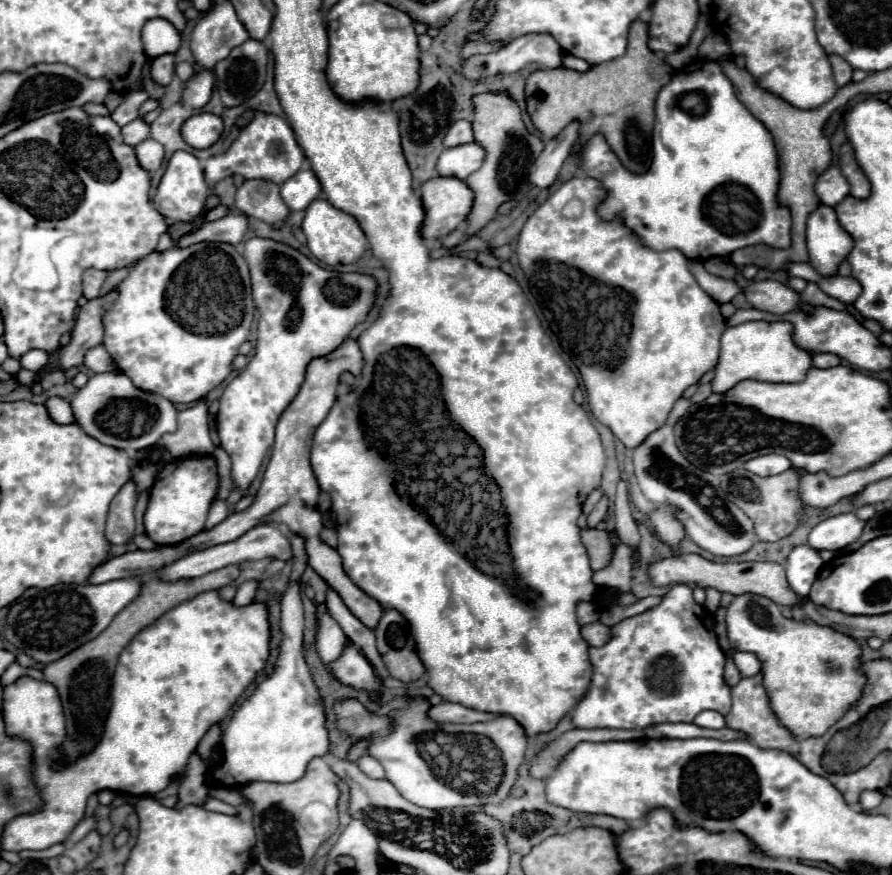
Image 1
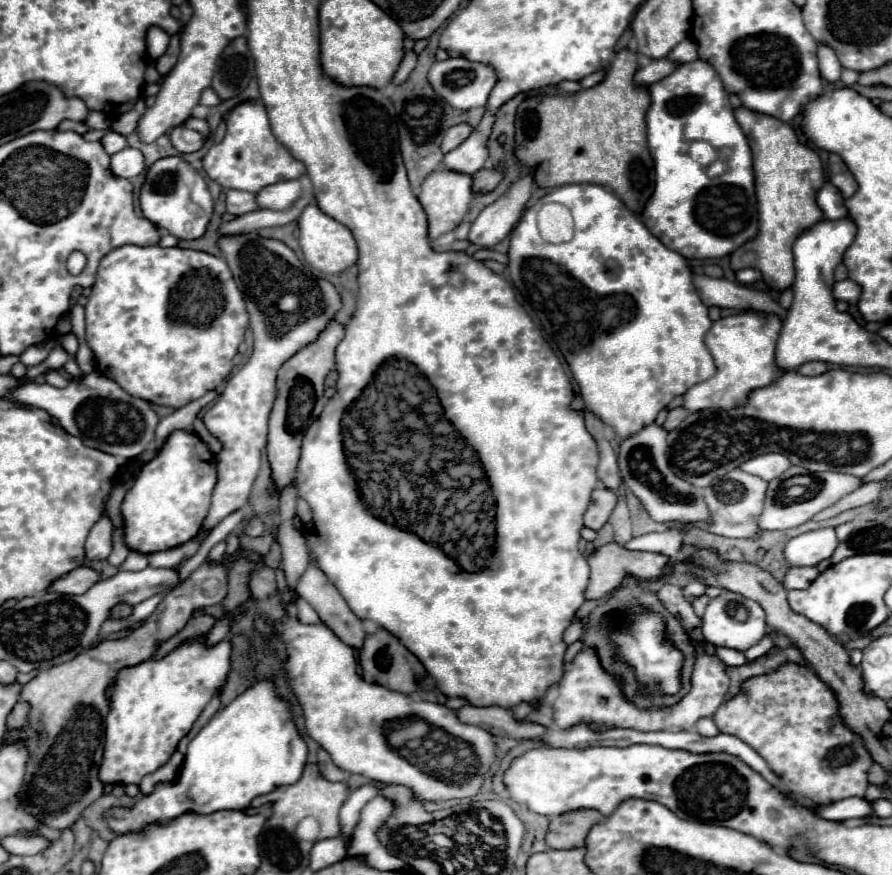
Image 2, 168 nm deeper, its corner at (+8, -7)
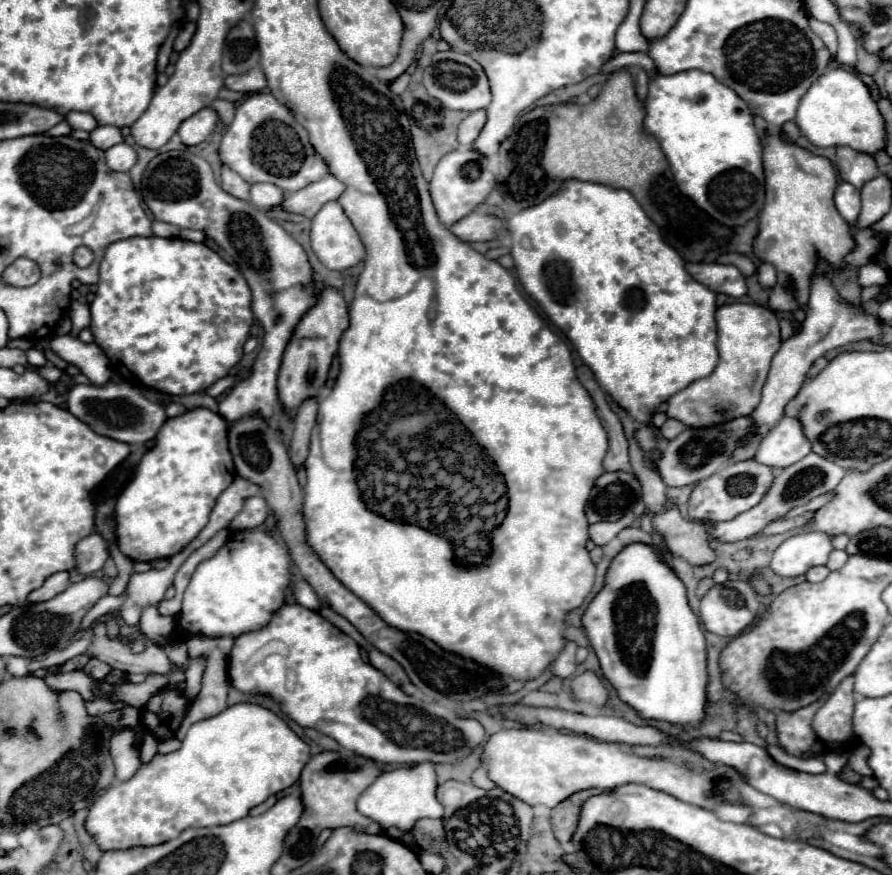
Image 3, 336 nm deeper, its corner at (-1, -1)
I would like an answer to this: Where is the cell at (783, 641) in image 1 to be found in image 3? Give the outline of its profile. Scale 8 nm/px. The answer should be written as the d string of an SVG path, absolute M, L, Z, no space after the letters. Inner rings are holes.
M743 580L715 584L701 598L699 616L705 628L719 636L741 634L759 612L759 600L753 588Z

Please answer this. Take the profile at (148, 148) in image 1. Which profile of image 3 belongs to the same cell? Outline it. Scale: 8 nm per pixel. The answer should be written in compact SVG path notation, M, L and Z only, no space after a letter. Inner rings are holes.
M121 142L105 150L105 162L107 162L107 168L111 168L113 172L129 172L137 162L137 154L131 146Z

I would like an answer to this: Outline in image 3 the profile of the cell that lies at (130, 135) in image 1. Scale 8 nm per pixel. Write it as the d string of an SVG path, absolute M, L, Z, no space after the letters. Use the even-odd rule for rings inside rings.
M97 126L89 134L89 142L99 150L107 150L107 148L123 142L123 136L121 136L121 130L115 126Z

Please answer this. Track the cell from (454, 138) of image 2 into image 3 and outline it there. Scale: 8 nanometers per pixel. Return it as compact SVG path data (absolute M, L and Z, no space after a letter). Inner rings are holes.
M475 110L471 112L461 124L459 124L459 144L461 146L471 146L475 142L475 138L479 136L479 132L483 130L487 122L487 114L485 110Z

